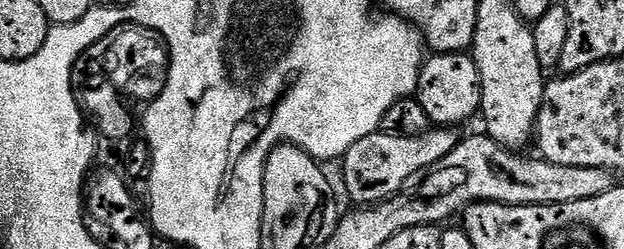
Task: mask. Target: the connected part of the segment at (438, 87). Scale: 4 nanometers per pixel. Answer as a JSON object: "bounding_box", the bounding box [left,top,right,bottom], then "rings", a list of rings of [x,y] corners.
{"bounding_box":[415,52,481,126],"rings":[[[438,52],[421,66],[415,99],[423,106],[427,118],[437,126],[465,124],[481,111],[479,70],[472,55],[460,52]]]}

